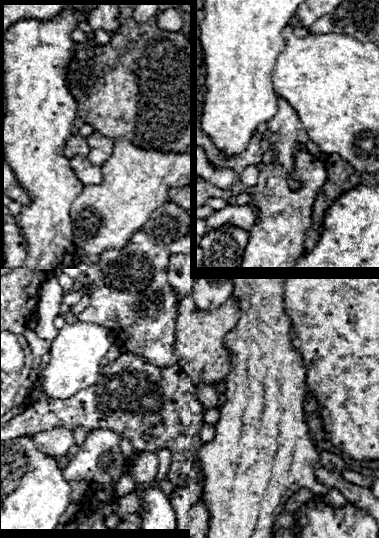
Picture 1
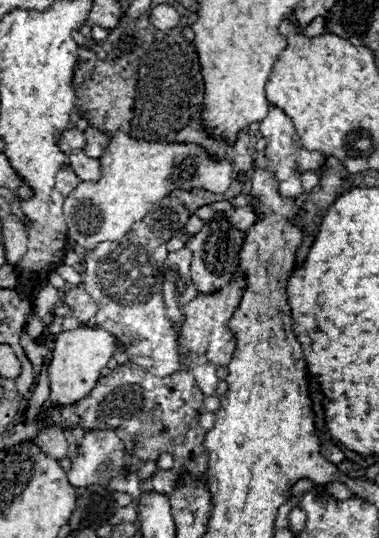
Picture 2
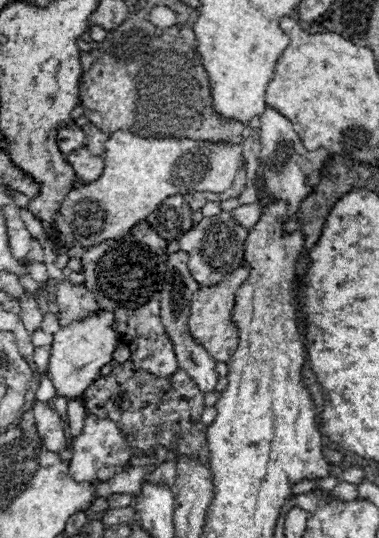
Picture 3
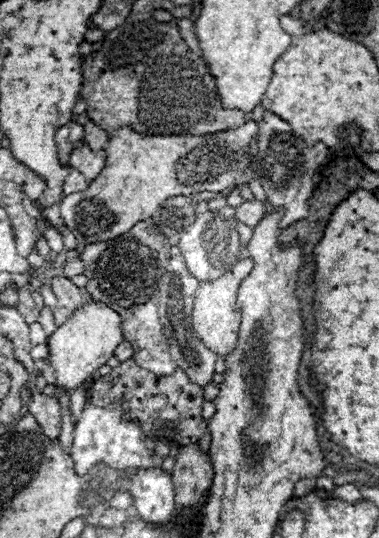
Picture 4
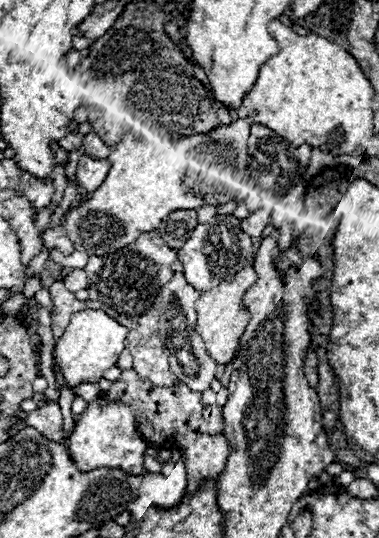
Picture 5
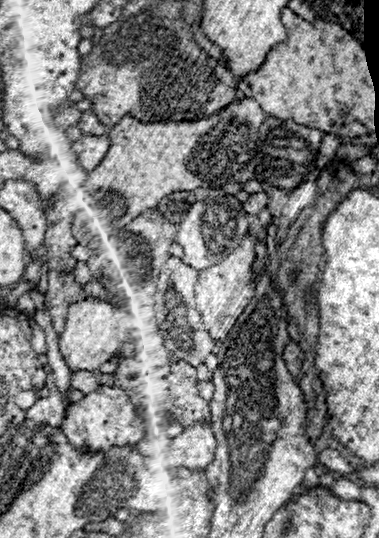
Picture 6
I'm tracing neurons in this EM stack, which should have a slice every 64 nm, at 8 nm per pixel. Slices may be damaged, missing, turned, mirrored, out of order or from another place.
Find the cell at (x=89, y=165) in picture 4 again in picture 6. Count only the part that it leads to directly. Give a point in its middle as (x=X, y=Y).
(x=91, y=150)

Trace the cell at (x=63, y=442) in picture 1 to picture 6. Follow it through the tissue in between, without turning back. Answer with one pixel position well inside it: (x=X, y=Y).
(x=51, y=409)

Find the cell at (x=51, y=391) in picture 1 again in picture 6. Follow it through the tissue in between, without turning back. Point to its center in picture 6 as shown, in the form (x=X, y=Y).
(x=95, y=330)

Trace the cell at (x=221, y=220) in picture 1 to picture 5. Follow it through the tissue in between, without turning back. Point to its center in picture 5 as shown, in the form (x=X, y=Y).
(x=254, y=226)

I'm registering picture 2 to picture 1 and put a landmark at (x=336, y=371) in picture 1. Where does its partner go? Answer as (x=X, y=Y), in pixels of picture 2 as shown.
(x=337, y=362)

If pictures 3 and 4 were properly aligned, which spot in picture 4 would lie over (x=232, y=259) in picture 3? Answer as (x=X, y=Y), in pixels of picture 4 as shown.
(x=232, y=259)

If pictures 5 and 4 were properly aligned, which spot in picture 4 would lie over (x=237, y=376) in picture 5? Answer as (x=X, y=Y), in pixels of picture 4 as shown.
(x=225, y=382)

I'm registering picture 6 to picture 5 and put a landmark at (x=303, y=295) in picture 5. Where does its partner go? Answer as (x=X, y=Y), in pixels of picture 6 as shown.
(x=289, y=295)

